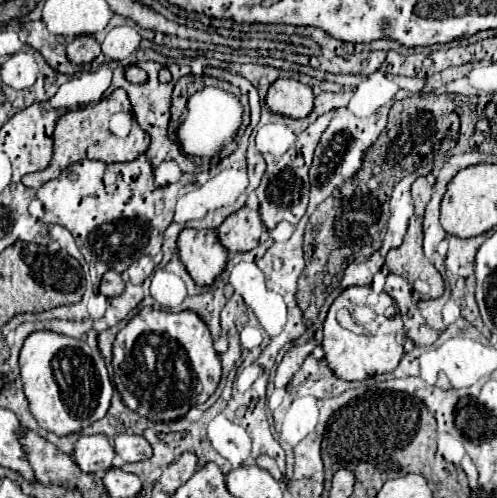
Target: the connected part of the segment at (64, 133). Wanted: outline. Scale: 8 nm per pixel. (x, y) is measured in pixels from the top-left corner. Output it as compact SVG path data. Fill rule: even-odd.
M116 89L112 95L104 97L100 103L96 103L94 107L84 107L84 109L76 109L76 111L68 111L58 119L58 125L54 129L54 157L50 161L50 165L44 171L38 173L30 173L22 179L22 183L26 187L40 187L46 181L58 177L66 167L74 165L80 159L98 159L102 163L118 163L118 161L134 161L138 155L142 155L148 145L150 145L150 137L146 135L144 129L140 129L138 123L132 123L132 131L128 137L120 139L116 135L110 133L108 129L108 121L116 111L130 111L130 99L126 95L124 89Z

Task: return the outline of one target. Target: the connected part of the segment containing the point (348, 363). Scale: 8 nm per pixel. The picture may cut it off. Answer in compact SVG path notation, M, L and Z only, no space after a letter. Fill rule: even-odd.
M348 287L336 297L336 301L332 303L332 307L324 319L322 349L324 349L324 359L326 359L328 367L332 369L332 373L338 379L364 381L374 375L392 373L398 367L398 363L404 355L406 333L402 329L400 313L394 313L392 317L386 315L386 309L392 305L394 305L394 301L386 293L374 293L372 287ZM342 307L346 307L350 311L352 319L358 325L362 325L368 331L368 335L354 335L338 325L336 313Z

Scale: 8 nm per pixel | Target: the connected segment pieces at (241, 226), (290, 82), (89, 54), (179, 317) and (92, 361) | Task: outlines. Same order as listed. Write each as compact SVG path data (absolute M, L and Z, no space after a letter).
M248 207L226 217L226 221L218 227L218 239L230 253L244 253L258 245L260 235L264 231L260 213Z
M276 79L266 95L266 107L284 117L304 119L310 115L314 105L314 95L308 85L294 79Z
M82 35L76 37L72 43L68 43L68 59L72 65L84 65L94 61L100 55L100 45L94 37Z
M144 307L128 325L116 335L112 349L112 367L114 367L114 385L122 395L122 401L128 409L150 421L174 421L184 417L190 407L204 403L220 383L220 359L212 347L212 337L208 327L192 311L160 311Z
M34 331L26 337L18 363L30 413L42 429L56 435L80 433L106 415L114 387L100 351L92 349L86 341L50 331Z

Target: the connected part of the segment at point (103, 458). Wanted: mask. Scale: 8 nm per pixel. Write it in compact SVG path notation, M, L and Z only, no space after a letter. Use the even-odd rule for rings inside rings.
M82 435L76 441L74 459L84 473L106 473L112 469L114 447L106 435Z

